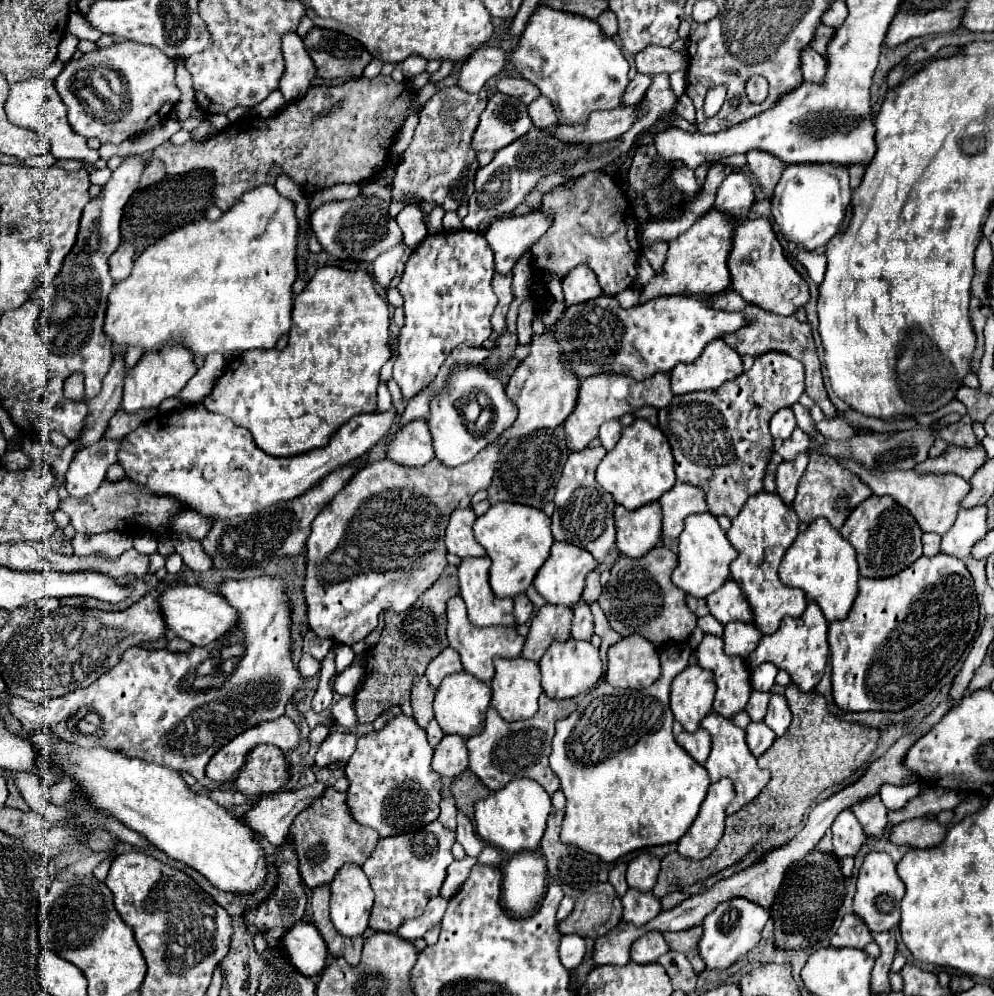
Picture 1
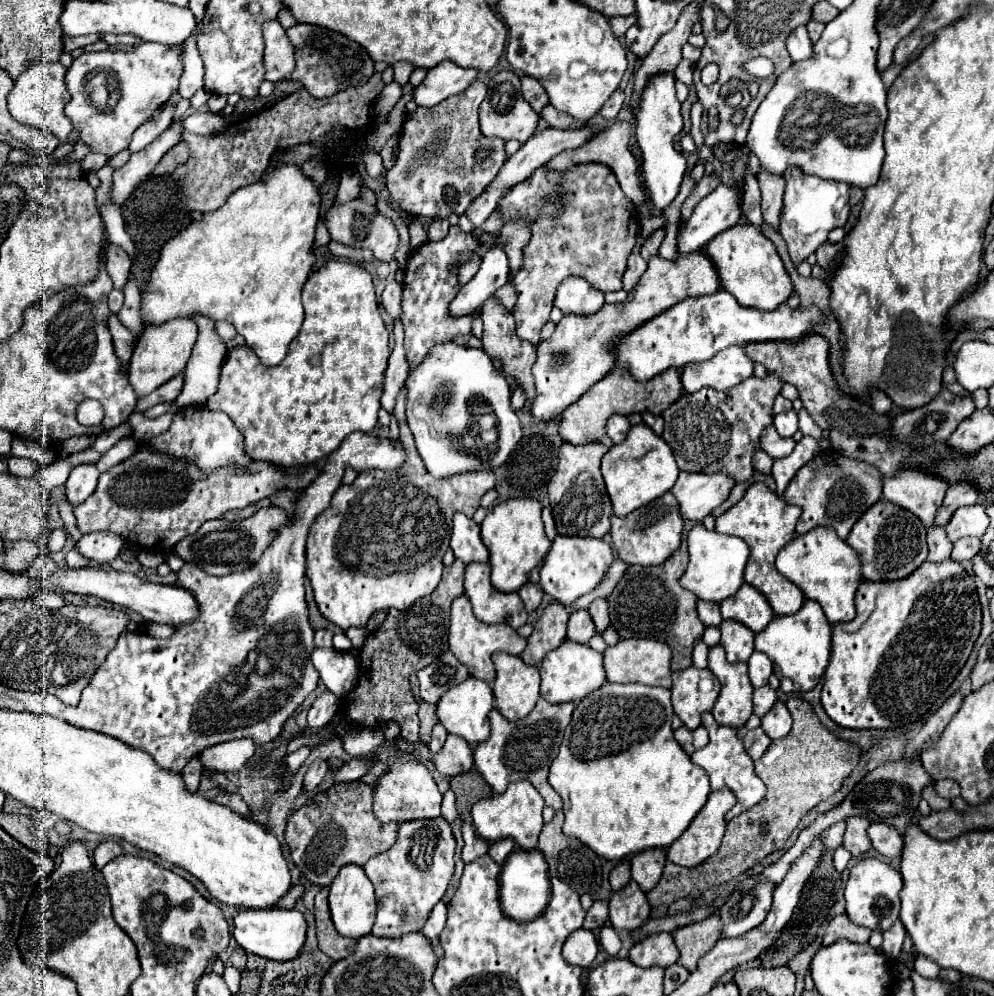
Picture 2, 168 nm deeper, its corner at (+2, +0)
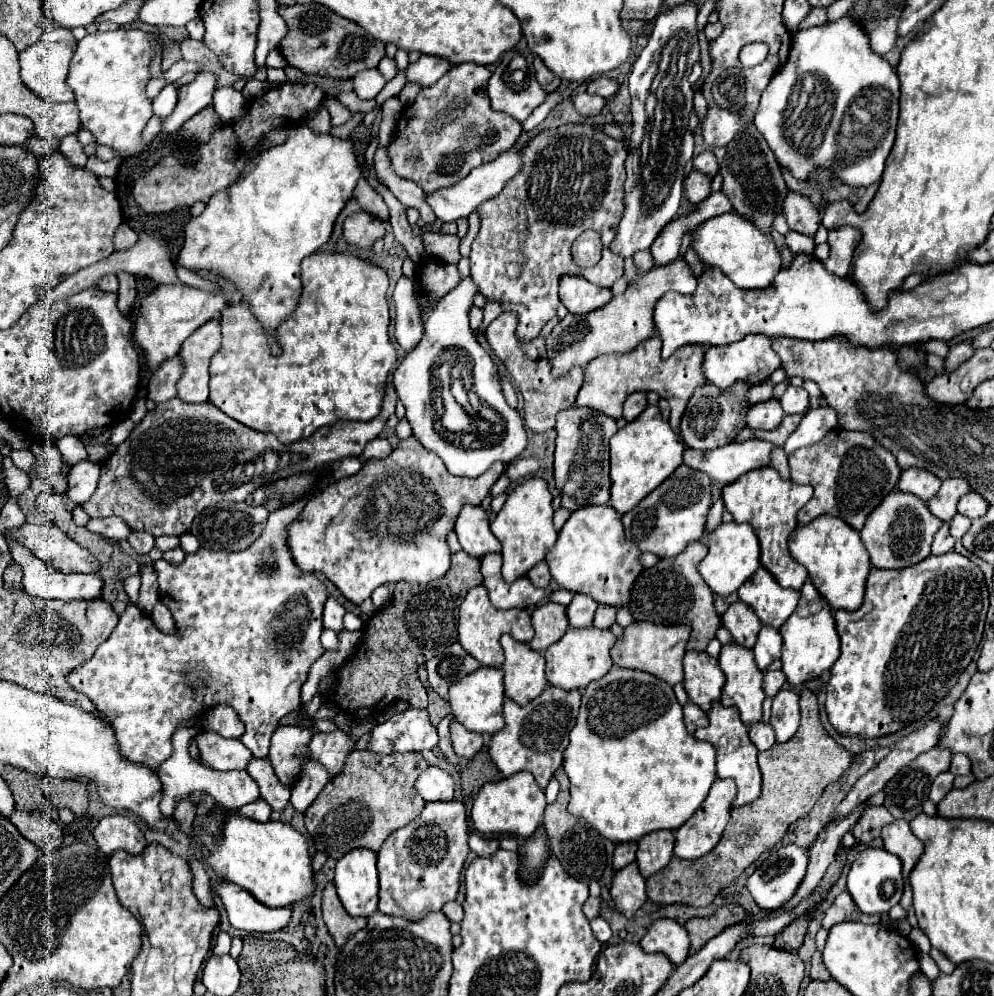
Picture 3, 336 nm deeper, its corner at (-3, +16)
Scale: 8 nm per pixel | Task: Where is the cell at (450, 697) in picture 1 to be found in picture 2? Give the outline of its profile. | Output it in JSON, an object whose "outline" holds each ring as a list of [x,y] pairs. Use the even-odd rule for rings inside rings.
{"outline":[[[466,678],[462,684],[452,686],[438,702],[438,720],[440,724],[448,730],[448,734],[456,734],[460,738],[464,738],[466,742],[480,744],[488,738],[490,734],[490,724],[488,724],[488,712],[494,706],[494,696],[492,696],[492,688],[488,682],[478,680],[478,678]]]}

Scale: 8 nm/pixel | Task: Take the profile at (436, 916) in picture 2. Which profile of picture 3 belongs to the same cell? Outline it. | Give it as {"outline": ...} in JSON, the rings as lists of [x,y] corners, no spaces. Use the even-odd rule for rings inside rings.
{"outline":[[[449,902],[449,904],[445,904],[443,912],[447,914],[447,918],[449,918],[451,922],[461,922],[461,920],[463,920],[463,906],[461,906],[459,902]]]}

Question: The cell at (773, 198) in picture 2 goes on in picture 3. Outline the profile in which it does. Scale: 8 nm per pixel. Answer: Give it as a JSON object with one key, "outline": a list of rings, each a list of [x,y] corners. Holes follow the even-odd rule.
{"outline":[[[789,192],[787,200],[785,200],[785,212],[787,216],[787,224],[791,230],[805,234],[805,236],[815,236],[817,230],[821,228],[821,212],[809,202],[807,196],[797,194],[797,192]]]}

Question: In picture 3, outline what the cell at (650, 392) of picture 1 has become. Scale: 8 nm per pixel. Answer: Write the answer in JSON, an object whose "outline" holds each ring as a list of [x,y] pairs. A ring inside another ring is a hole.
{"outline":[[[653,336],[645,342],[641,342],[637,348],[629,350],[627,354],[605,354],[595,360],[591,360],[585,368],[585,382],[581,386],[581,392],[577,396],[577,406],[591,406],[599,412],[605,412],[607,416],[619,420],[623,414],[623,402],[633,392],[657,392],[661,398],[665,398],[673,410],[673,424],[671,428],[677,432],[677,440],[683,444],[679,422],[687,408],[689,398],[693,396],[695,388],[701,384],[707,384],[707,378],[703,374],[703,358],[705,358],[705,346],[701,344],[687,344],[681,346],[673,356],[667,360],[661,358],[661,338]]]}

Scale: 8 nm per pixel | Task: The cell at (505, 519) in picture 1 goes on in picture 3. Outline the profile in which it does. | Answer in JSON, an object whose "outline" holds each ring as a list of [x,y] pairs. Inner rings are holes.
{"outline":[[[529,478],[507,496],[503,510],[491,522],[491,532],[503,546],[503,578],[507,582],[525,576],[555,546],[557,532],[553,528],[551,500],[553,496],[547,488],[547,482],[541,478]]]}

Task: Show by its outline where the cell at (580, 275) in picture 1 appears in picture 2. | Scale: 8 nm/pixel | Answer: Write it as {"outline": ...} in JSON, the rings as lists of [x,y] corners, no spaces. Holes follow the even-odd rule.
{"outline":[[[568,276],[558,288],[554,304],[564,314],[566,312],[592,314],[592,312],[600,310],[600,306],[604,306],[604,292],[600,292],[594,286],[590,286],[584,278]]]}

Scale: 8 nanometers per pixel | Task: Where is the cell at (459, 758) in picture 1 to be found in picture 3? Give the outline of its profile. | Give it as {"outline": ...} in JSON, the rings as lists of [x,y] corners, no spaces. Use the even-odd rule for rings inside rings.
{"outline":[[[453,720],[451,722],[451,742],[453,742],[457,756],[461,756],[467,762],[481,750],[483,736],[477,732],[469,732],[463,724]]]}

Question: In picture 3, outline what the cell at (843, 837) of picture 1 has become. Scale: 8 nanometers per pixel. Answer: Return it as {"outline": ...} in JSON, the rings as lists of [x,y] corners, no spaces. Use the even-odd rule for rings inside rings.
{"outline":[[[871,806],[871,808],[867,808],[867,812],[861,816],[861,820],[855,824],[853,836],[855,836],[859,842],[867,844],[867,842],[879,838],[879,836],[881,836],[881,828],[887,826],[887,824],[891,824],[893,820],[895,820],[895,818],[891,816],[891,812],[889,812],[885,806]]]}

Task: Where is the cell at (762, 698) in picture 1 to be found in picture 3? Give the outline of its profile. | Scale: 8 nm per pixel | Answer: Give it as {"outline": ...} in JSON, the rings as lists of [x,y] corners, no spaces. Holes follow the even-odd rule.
{"outline":[[[765,672],[763,676],[763,690],[769,698],[773,698],[785,686],[785,674],[779,672]]]}

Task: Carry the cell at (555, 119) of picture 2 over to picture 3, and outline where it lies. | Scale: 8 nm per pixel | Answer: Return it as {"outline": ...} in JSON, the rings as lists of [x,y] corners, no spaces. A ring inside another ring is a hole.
{"outline":[[[583,92],[583,94],[577,94],[577,96],[573,98],[573,104],[575,104],[577,112],[581,112],[583,116],[595,116],[595,114],[599,114],[601,108],[605,106],[605,98],[601,98],[601,96],[591,96],[591,94]]]}

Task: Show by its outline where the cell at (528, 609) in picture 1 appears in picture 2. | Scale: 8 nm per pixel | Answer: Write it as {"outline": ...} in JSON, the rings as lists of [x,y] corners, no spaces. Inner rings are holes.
{"outline":[[[524,584],[524,588],[520,588],[518,590],[518,594],[520,594],[520,598],[522,598],[522,602],[524,602],[524,608],[526,608],[526,612],[532,612],[532,610],[536,610],[538,606],[540,606],[540,602],[542,602],[542,588],[540,586],[534,586],[534,584]]]}

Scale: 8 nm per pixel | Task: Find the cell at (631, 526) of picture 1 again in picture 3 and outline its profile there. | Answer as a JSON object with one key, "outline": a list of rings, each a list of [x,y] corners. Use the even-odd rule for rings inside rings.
{"outline":[[[681,464],[665,484],[653,490],[637,508],[623,516],[625,532],[643,552],[653,552],[659,558],[673,558],[685,550],[689,542],[703,538],[705,518],[711,508],[711,486],[713,480],[701,470],[693,470]]]}

